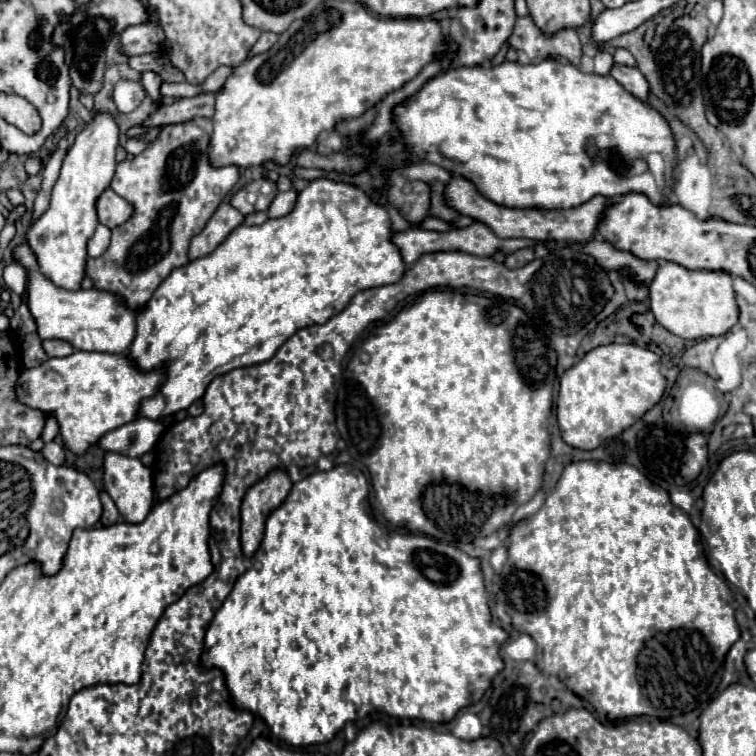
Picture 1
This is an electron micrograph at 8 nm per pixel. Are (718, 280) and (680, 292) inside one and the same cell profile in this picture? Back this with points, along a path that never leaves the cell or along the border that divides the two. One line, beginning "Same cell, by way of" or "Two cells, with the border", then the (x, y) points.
Same cell, by way of (699, 287)

